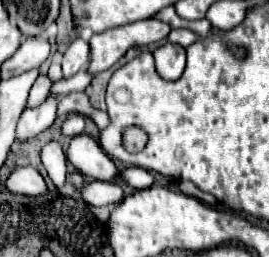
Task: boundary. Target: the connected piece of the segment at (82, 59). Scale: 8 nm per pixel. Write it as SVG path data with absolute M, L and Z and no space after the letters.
M75 38L63 56L63 76L71 78L79 70L85 70L91 60L91 46L83 38Z

